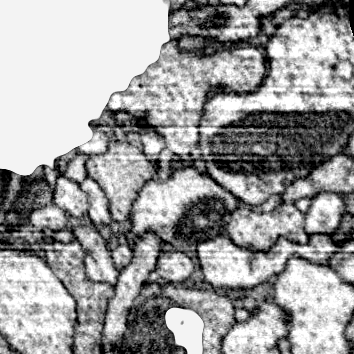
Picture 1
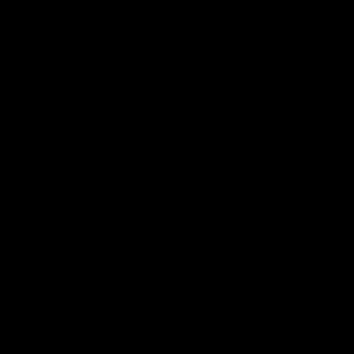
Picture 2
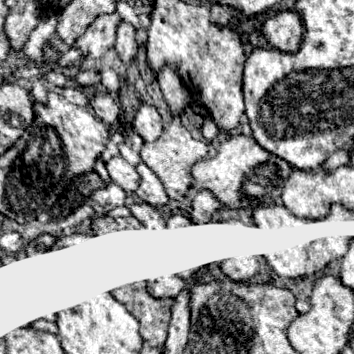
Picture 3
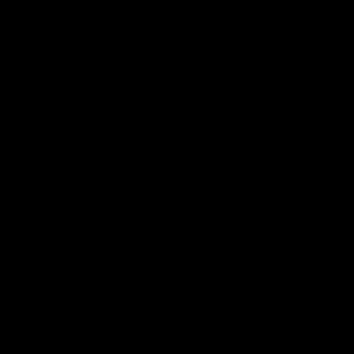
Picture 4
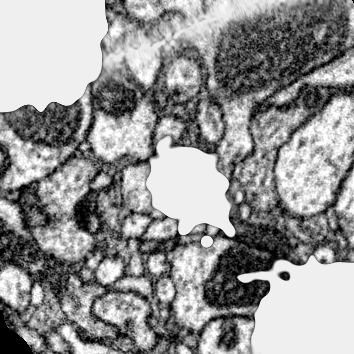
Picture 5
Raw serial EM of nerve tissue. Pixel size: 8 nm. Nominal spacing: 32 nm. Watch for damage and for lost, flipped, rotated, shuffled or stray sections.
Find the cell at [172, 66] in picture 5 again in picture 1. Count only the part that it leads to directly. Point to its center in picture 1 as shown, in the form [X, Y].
[178, 267]

